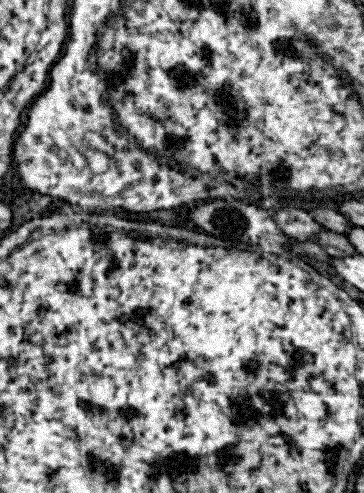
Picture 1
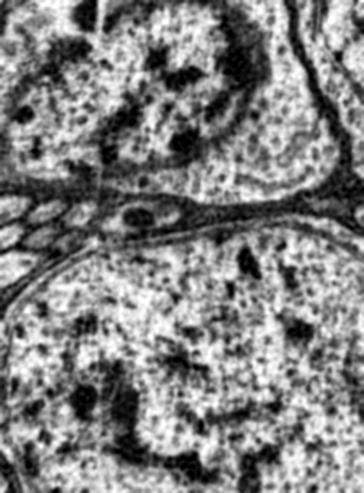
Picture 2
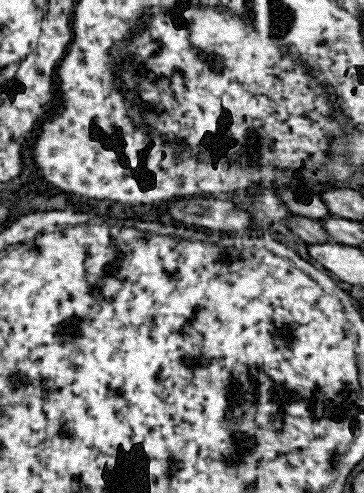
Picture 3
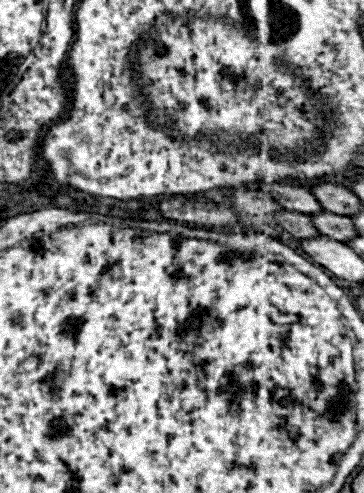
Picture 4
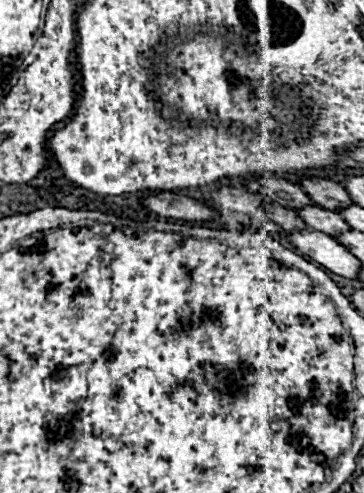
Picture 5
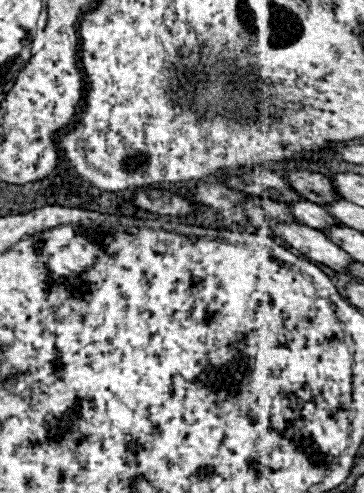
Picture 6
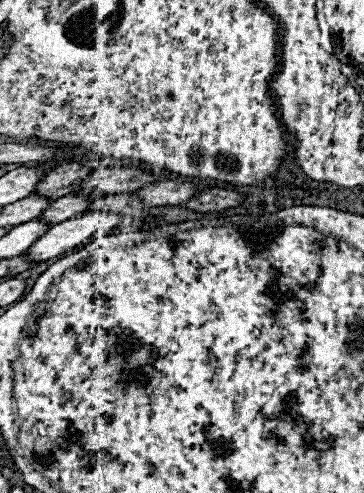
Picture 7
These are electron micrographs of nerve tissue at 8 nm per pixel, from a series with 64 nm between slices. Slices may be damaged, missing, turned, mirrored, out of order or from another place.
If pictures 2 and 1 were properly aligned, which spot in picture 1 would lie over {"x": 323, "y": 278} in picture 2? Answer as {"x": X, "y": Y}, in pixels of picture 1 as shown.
{"x": 40, "y": 278}

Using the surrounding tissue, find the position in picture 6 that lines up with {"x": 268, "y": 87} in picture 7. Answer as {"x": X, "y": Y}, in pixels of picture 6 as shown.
{"x": 95, "y": 87}

